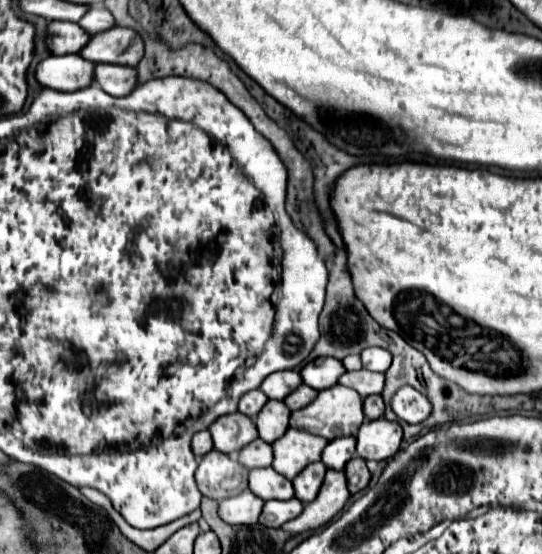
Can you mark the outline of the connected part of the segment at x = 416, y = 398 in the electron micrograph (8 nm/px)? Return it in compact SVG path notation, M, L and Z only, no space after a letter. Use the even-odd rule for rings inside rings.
M404 385L392 397L392 411L406 423L422 423L430 415L432 407L422 393L418 393L414 387Z

